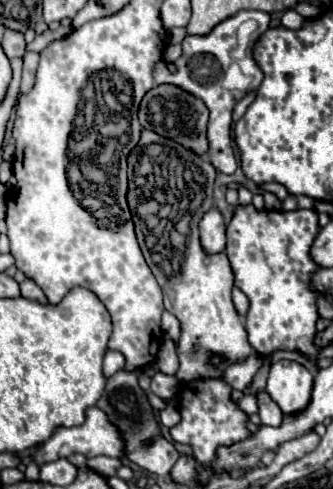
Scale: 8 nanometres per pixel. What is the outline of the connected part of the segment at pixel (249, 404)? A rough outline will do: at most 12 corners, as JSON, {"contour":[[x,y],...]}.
{"contour":[[244,394],[236,402],[244,414],[258,412],[256,396]]}

